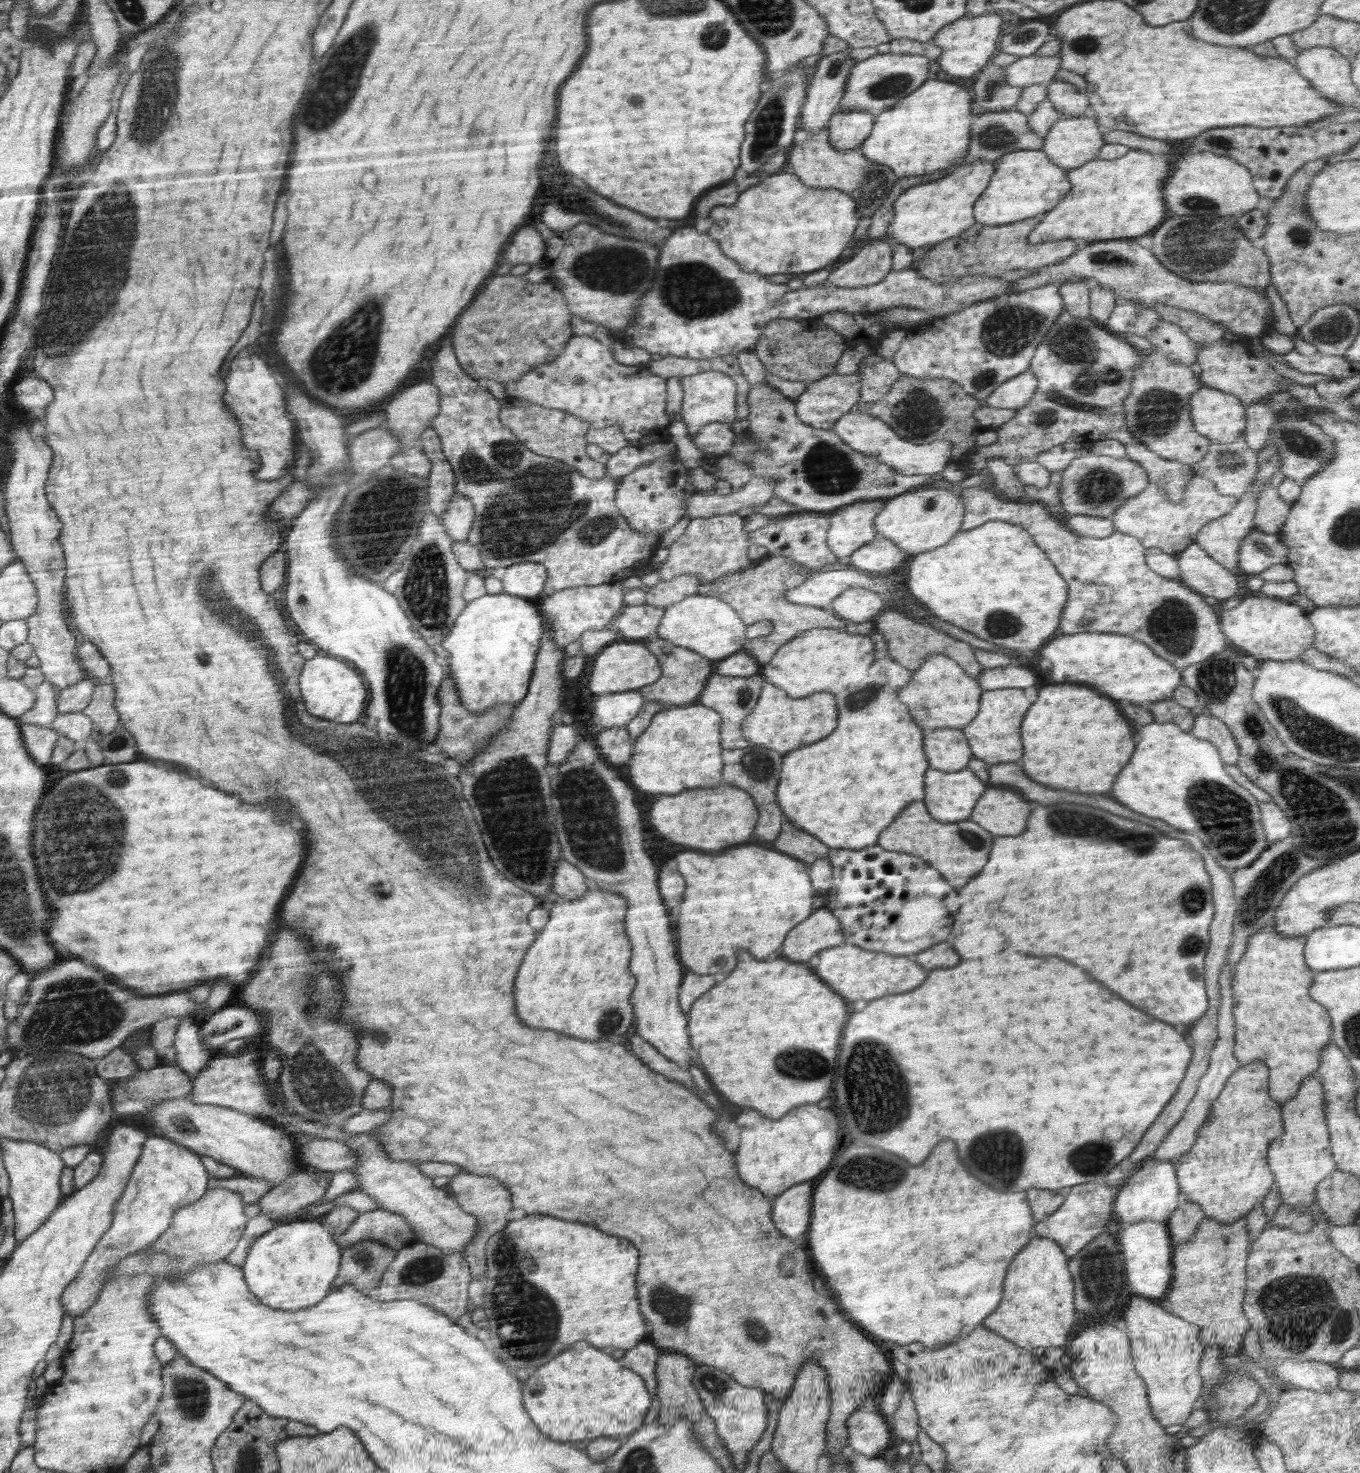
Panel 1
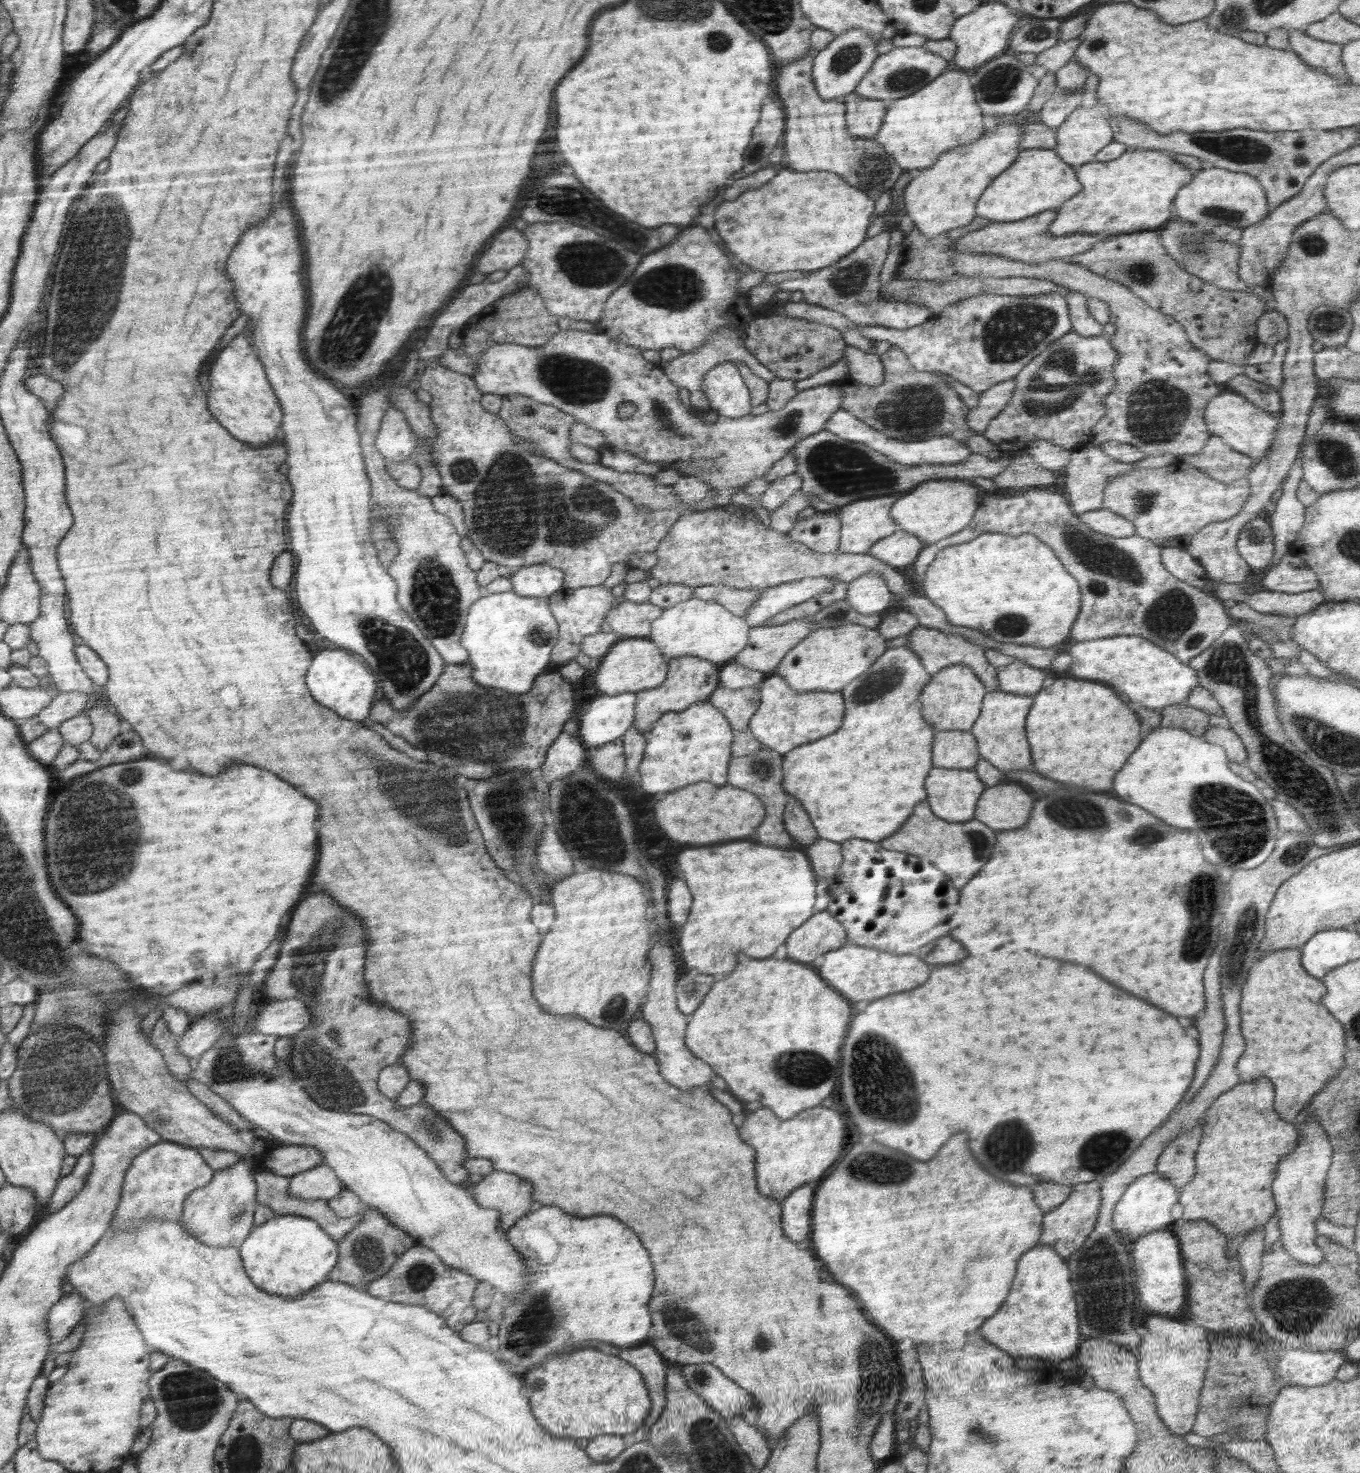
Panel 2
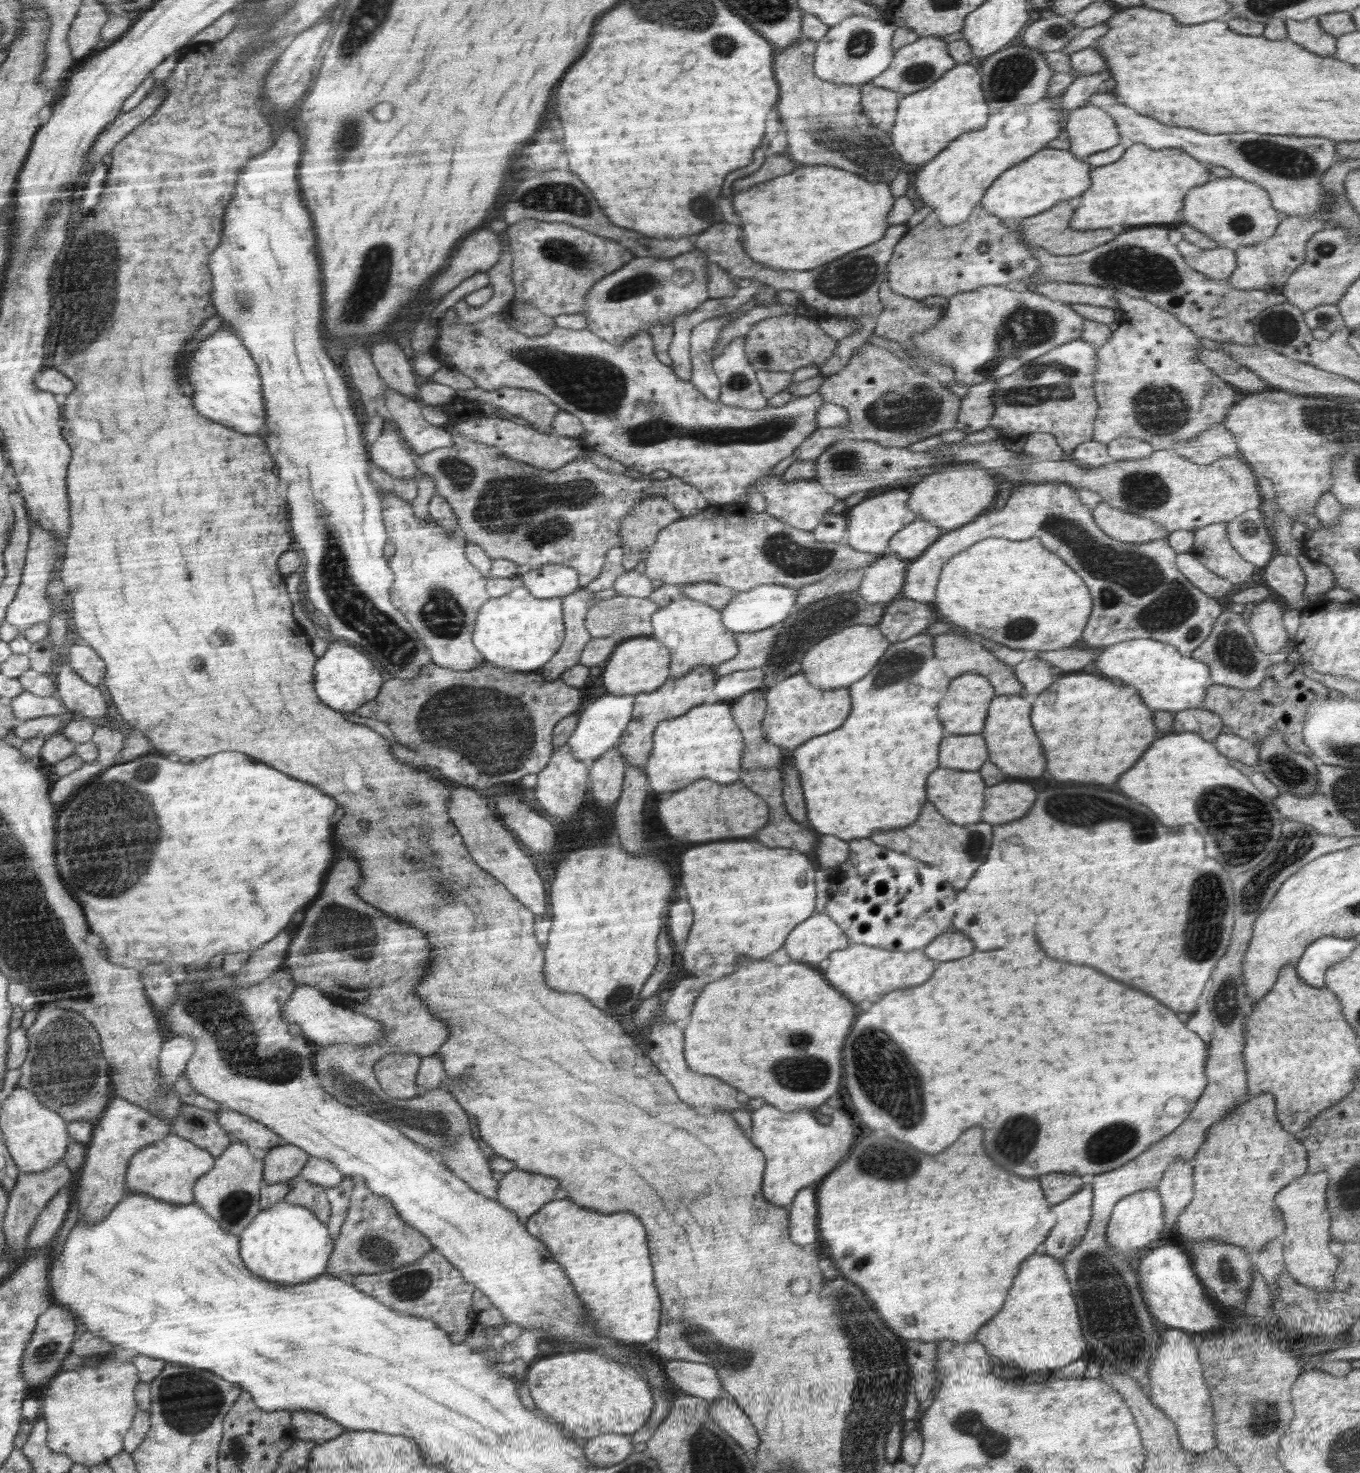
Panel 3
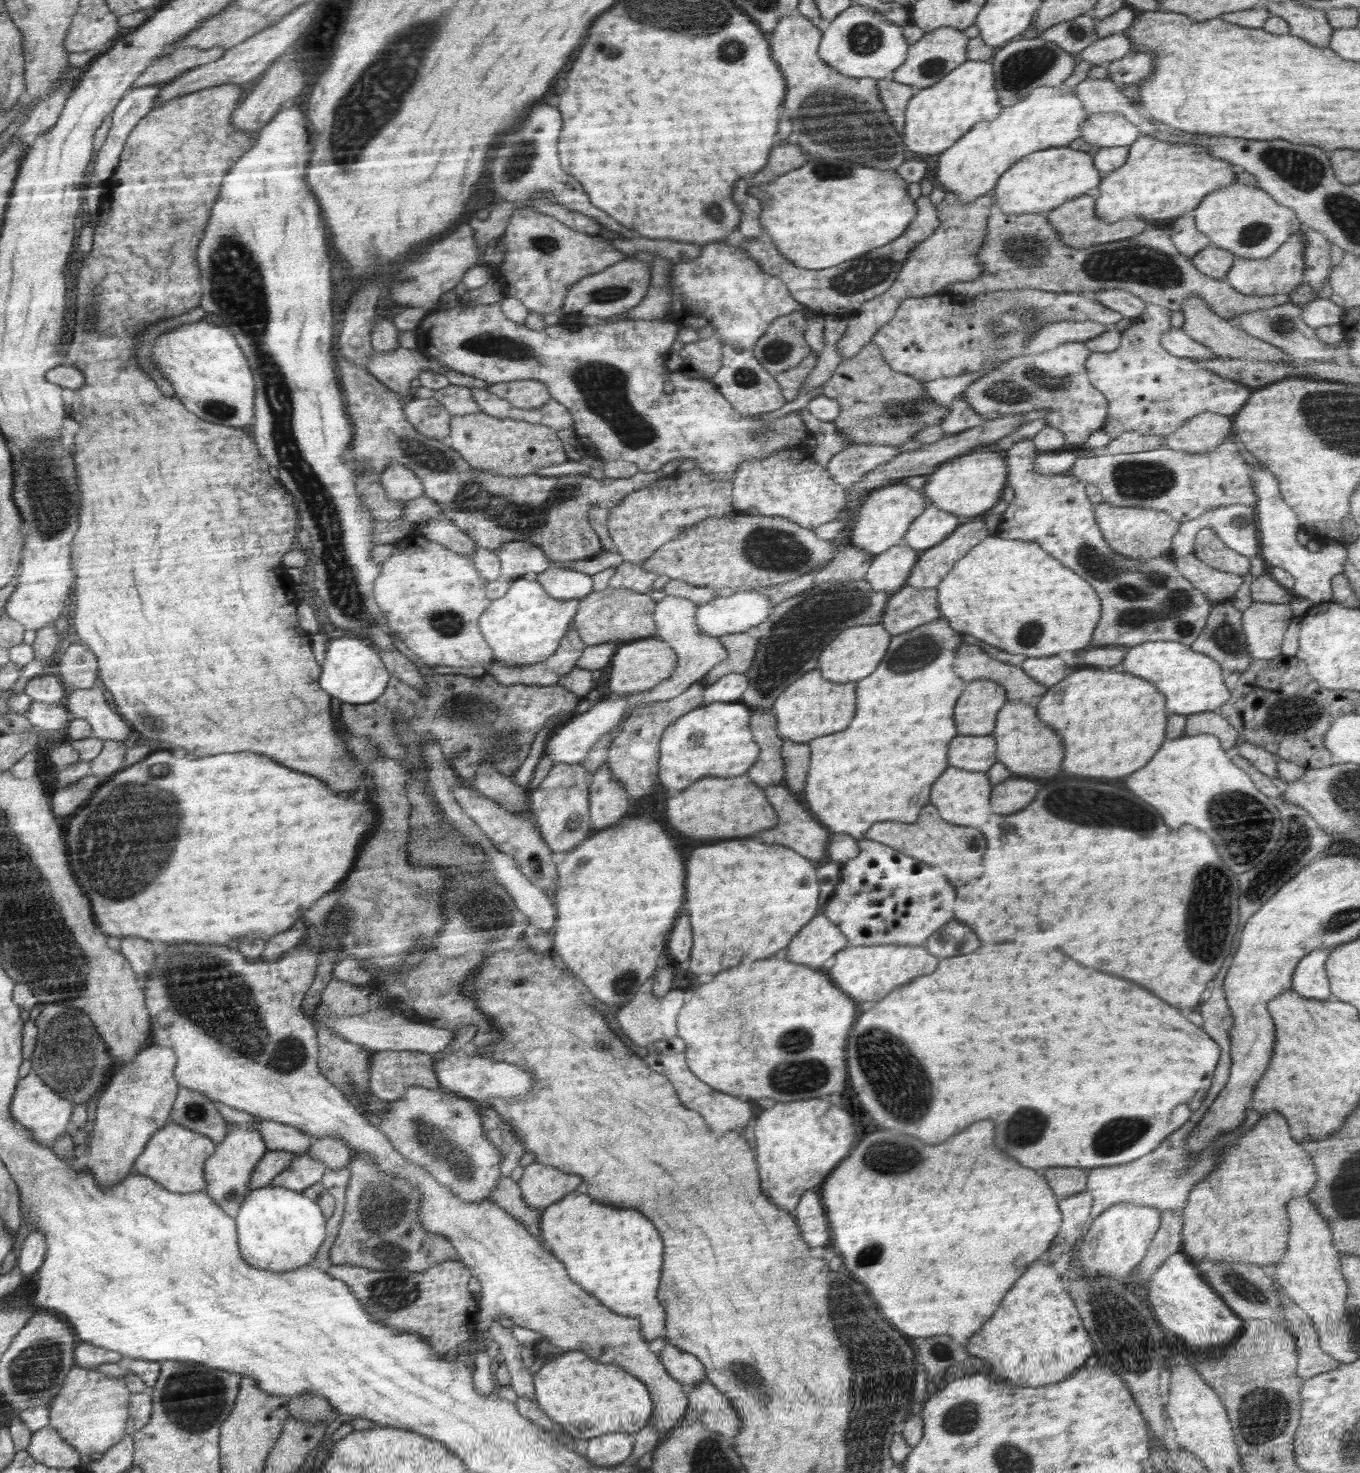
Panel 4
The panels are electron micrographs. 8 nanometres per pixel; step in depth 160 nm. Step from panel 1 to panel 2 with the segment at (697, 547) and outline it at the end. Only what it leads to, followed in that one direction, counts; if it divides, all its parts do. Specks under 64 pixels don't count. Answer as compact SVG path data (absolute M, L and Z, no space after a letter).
M716 506L714 509L694 513L688 512L688 514L681 516L679 520L671 526L670 532L662 541L660 541L658 548L655 550L658 560L657 563L648 570L648 577L656 578L662 585L677 584L697 587L712 584L736 587L739 589L764 589L786 582L794 582L808 577L821 576L849 583L856 580L856 578L860 578L863 574L875 572L887 582L887 587L891 590L892 594L900 596L898 606L918 617L918 625L920 625L920 627L936 629L946 634L962 636L966 640L980 645L981 647L997 650L998 652L1012 656L1015 659L1022 660L1032 667L1045 669L1049 672L1050 665L1060 654L1059 645L1048 648L1038 648L1025 644L998 643L997 640L992 640L992 638L974 628L950 624L948 623L948 619L946 619L946 615L944 615L944 611L936 604L932 603L930 599L913 594L912 589L910 590L908 588L902 574L896 571L896 567L890 566L889 564L870 556L868 553L844 554L837 551L832 554L818 554L814 550L810 550L807 546L804 546L802 542L796 542L794 538L790 538L784 532L772 530L771 527L764 527L760 519L758 519L752 510L741 510L741 517L730 514L730 510L734 510L734 508L728 506L728 510L724 512L722 506Z

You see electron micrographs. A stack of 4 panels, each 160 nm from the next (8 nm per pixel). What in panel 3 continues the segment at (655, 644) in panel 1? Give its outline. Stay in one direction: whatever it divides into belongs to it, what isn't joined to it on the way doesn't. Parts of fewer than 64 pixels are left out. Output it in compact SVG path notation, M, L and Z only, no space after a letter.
M700 666L692 669L684 677L668 680L662 688L656 689L654 692L635 695L634 715L631 717L626 732L615 746L623 754L624 764L640 767L645 772L648 755L652 750L652 737L658 723L671 718L682 717L695 706L711 701L717 680L718 677L715 675L714 668Z

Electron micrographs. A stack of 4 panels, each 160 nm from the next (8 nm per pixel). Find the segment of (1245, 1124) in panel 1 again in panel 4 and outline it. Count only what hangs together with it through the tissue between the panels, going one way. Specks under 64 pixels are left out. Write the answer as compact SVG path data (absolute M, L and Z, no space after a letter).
M1270 1112L1257 1120L1247 1133L1244 1138L1226 1144L1216 1170L1212 1170L1208 1178L1191 1188L1182 1209L1182 1252L1200 1269L1212 1263L1233 1262L1276 1266L1286 1254L1291 1229L1286 1202L1307 1196L1307 1192L1317 1181L1310 1155L1302 1149L1300 1143L1292 1139L1287 1120L1278 1112Z

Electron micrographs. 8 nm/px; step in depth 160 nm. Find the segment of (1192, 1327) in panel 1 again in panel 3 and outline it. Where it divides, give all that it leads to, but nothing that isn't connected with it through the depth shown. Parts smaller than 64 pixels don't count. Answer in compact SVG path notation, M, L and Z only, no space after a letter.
M1164 1328L1160 1330L1160 1350L1149 1366L1146 1391L1148 1397L1175 1424L1179 1441L1184 1450L1202 1456L1216 1448L1214 1406L1208 1385L1203 1377L1203 1365L1192 1334L1185 1330Z

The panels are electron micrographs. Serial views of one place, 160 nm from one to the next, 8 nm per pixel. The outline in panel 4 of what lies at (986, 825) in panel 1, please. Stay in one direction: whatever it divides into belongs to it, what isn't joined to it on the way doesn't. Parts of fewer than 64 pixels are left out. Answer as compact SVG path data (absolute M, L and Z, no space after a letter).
M1009 778L993 786L990 793L992 812L998 815L1010 815L1026 808L1038 792L1038 783L1036 781L1032 782L1032 780Z

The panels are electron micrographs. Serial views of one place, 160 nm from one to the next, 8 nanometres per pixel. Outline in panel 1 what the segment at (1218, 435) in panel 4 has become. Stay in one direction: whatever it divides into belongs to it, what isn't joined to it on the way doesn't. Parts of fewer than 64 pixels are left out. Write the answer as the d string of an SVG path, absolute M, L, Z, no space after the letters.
M1240 435L1234 442L1211 442L1206 456L1192 466L1195 474L1207 478L1216 485L1216 490L1224 496L1235 496L1240 499L1249 492L1258 474L1257 453L1247 446L1245 435Z

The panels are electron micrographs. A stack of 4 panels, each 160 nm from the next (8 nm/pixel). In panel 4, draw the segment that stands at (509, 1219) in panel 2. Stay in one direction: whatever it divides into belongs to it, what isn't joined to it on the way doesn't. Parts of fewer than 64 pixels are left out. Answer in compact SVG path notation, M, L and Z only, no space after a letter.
M534 1162L525 1166L517 1185L528 1207L542 1211L574 1192L583 1181L580 1176L558 1170L556 1166Z

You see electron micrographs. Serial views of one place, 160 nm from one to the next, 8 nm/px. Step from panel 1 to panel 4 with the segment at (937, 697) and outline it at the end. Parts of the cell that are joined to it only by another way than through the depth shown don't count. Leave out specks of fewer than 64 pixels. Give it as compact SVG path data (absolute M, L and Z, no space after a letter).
M978 679L967 683L963 692L954 708L958 735L991 735L996 728L996 715L1008 702L1006 689L992 680Z

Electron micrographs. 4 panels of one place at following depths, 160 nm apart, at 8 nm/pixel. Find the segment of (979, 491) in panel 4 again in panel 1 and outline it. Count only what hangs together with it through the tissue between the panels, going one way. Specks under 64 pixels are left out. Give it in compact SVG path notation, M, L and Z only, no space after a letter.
M922 486L900 496L885 500L885 508L874 520L878 537L891 540L910 557L944 546L961 530L964 503L959 492Z

